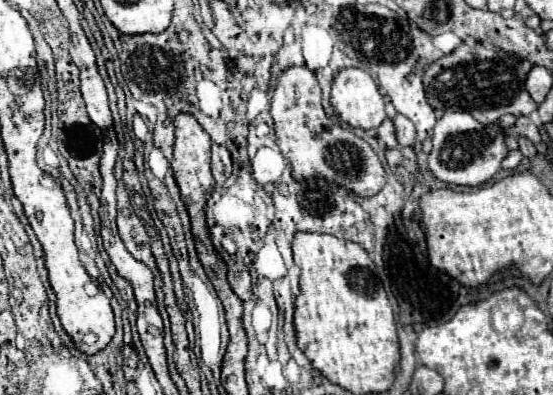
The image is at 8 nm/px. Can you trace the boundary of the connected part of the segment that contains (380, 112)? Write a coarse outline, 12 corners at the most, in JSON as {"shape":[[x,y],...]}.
{"shape":[[362,68],[334,74],[330,104],[342,122],[372,130],[388,118]]}

